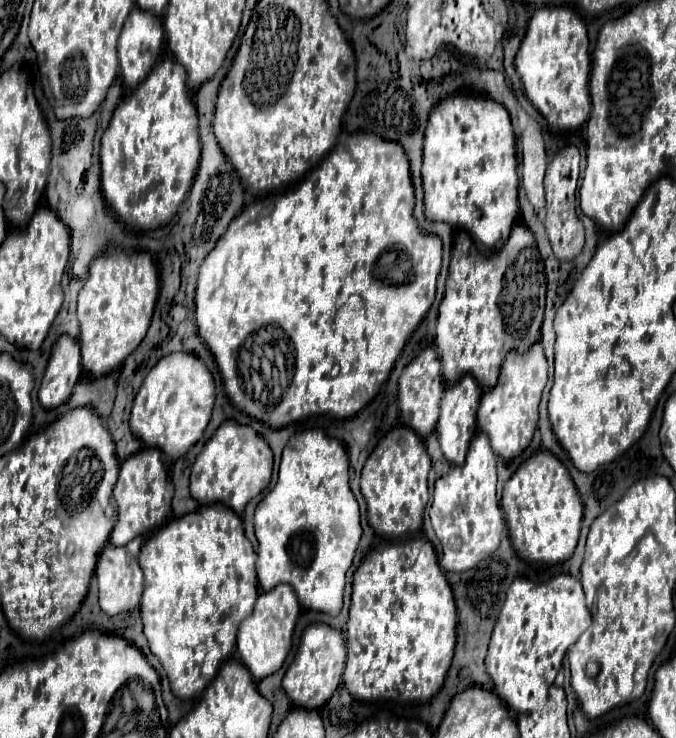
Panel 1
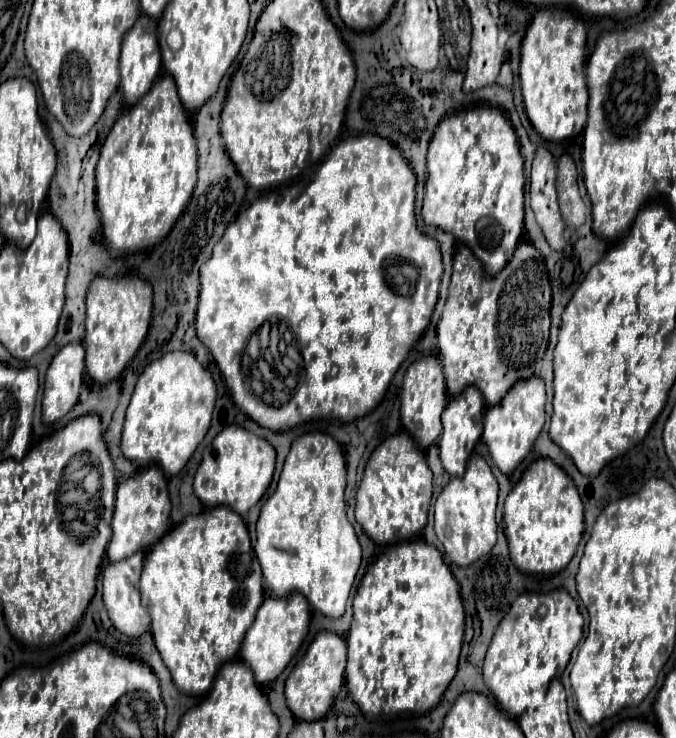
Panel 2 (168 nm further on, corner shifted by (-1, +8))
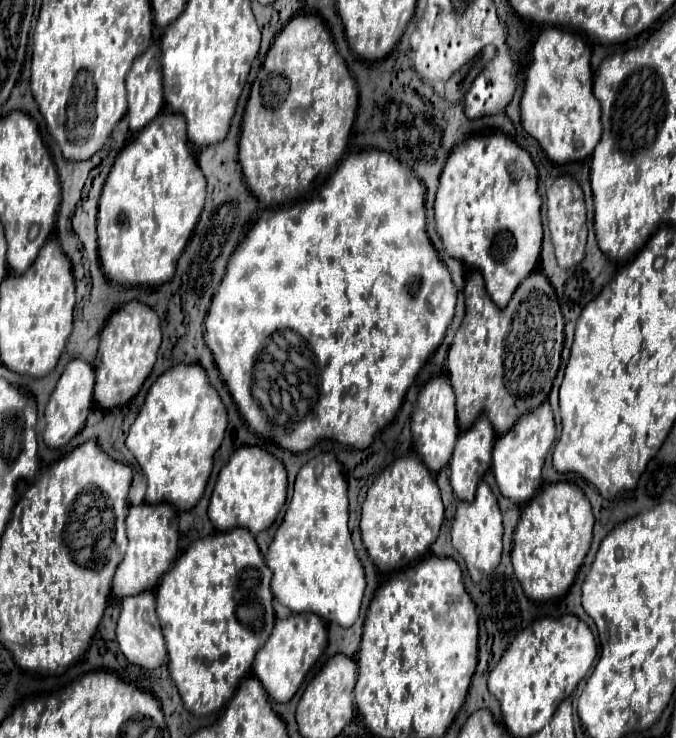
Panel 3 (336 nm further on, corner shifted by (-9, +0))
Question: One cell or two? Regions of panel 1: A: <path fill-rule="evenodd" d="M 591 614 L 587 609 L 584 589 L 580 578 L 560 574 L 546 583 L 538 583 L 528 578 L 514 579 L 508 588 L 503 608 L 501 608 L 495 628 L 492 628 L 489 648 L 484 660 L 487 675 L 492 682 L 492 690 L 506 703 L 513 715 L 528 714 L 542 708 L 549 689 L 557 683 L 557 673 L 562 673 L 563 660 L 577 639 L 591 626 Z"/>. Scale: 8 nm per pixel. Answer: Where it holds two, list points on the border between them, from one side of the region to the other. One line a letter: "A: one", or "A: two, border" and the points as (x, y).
A: one

